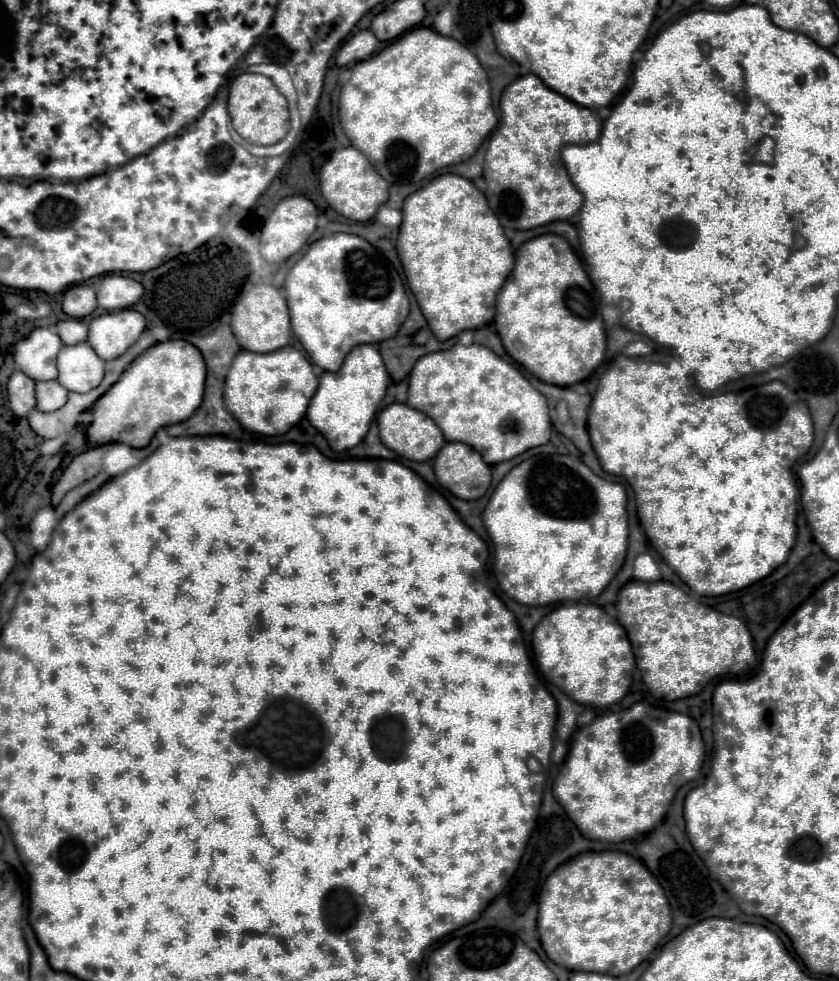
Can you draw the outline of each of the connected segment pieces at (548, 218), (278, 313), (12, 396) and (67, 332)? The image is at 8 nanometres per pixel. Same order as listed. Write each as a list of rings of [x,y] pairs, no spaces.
[[[527,74],[511,82],[501,96],[501,118],[499,126],[489,138],[489,148],[485,154],[485,182],[487,182],[487,200],[501,226],[515,230],[537,228],[555,220],[567,220],[579,212],[583,204],[581,192],[571,184],[565,164],[561,160],[561,150],[565,144],[589,144],[599,138],[603,128],[597,112],[583,108],[557,92],[551,92],[535,74]]]
[[[257,284],[253,290],[241,294],[231,310],[231,328],[239,346],[249,352],[273,352],[287,346],[291,338],[291,322],[283,290],[267,284]]]
[[[15,370],[7,382],[7,396],[13,414],[27,416],[35,408],[35,380]]]
[[[65,320],[65,322],[57,322],[55,330],[59,332],[63,344],[71,346],[71,344],[79,344],[87,340],[87,326],[81,320]]]

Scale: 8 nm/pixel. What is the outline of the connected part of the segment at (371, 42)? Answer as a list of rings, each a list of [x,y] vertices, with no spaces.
[[[361,30],[357,34],[353,34],[337,52],[337,66],[345,66],[351,62],[359,62],[359,60],[367,60],[377,48],[377,38],[371,30]]]

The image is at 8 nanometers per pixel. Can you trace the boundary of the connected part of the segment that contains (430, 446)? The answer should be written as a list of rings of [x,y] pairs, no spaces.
[[[391,404],[391,406],[383,408],[377,422],[379,422],[381,442],[389,450],[397,452],[399,456],[415,460],[415,462],[431,460],[439,452],[439,448],[445,444],[445,438],[443,438],[441,430],[435,426],[435,422],[427,414],[423,414],[415,408],[409,408],[407,404]]]

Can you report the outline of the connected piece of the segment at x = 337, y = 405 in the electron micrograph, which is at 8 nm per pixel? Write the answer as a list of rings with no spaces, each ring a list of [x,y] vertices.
[[[363,344],[347,356],[339,372],[323,372],[319,378],[319,388],[315,396],[311,398],[311,404],[307,408],[309,422],[327,438],[329,446],[335,452],[349,450],[357,446],[363,436],[369,430],[371,420],[375,418],[379,404],[385,396],[389,382],[389,374],[385,370],[385,364],[381,360],[381,354],[377,346]]]

